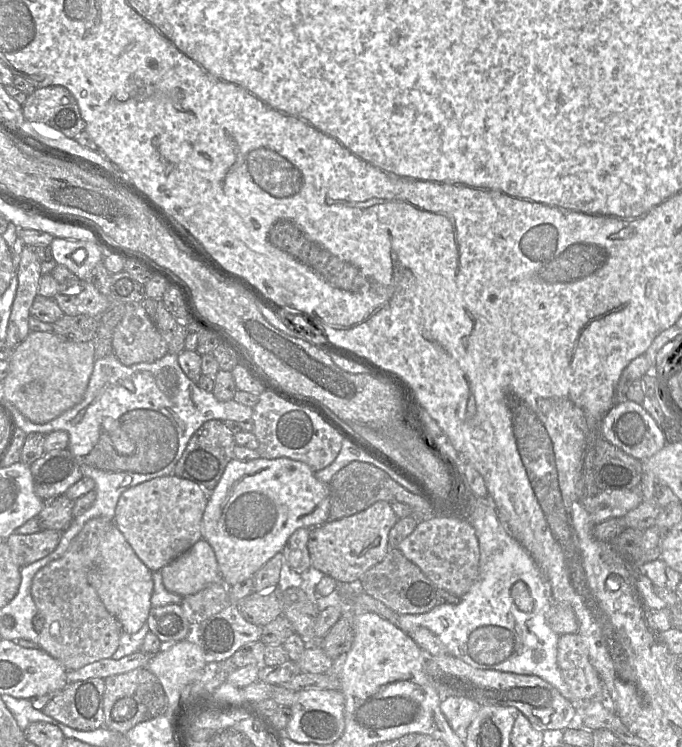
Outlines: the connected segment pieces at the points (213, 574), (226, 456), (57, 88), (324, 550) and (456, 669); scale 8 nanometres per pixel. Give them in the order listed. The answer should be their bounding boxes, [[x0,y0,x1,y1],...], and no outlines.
[[161,539,223,597],[173,420,236,492],[22,85,85,138],[307,501,398,582],[425,654,575,731]]

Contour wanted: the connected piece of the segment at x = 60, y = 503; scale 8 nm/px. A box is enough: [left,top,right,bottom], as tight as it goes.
[37,495,74,532]

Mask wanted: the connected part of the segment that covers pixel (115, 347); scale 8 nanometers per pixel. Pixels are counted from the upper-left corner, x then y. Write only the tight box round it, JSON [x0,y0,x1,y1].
[112,304,168,366]

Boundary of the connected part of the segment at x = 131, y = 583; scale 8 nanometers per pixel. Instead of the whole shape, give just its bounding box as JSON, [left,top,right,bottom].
[88,524,154,634]

